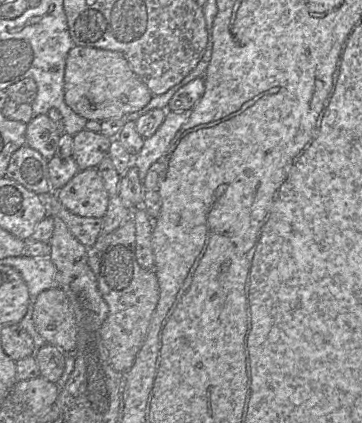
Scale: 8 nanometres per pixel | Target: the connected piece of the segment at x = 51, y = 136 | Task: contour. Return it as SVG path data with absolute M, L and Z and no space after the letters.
M48 114L33 117L27 125L26 144L37 150L47 161L56 155L60 137L61 134Z

